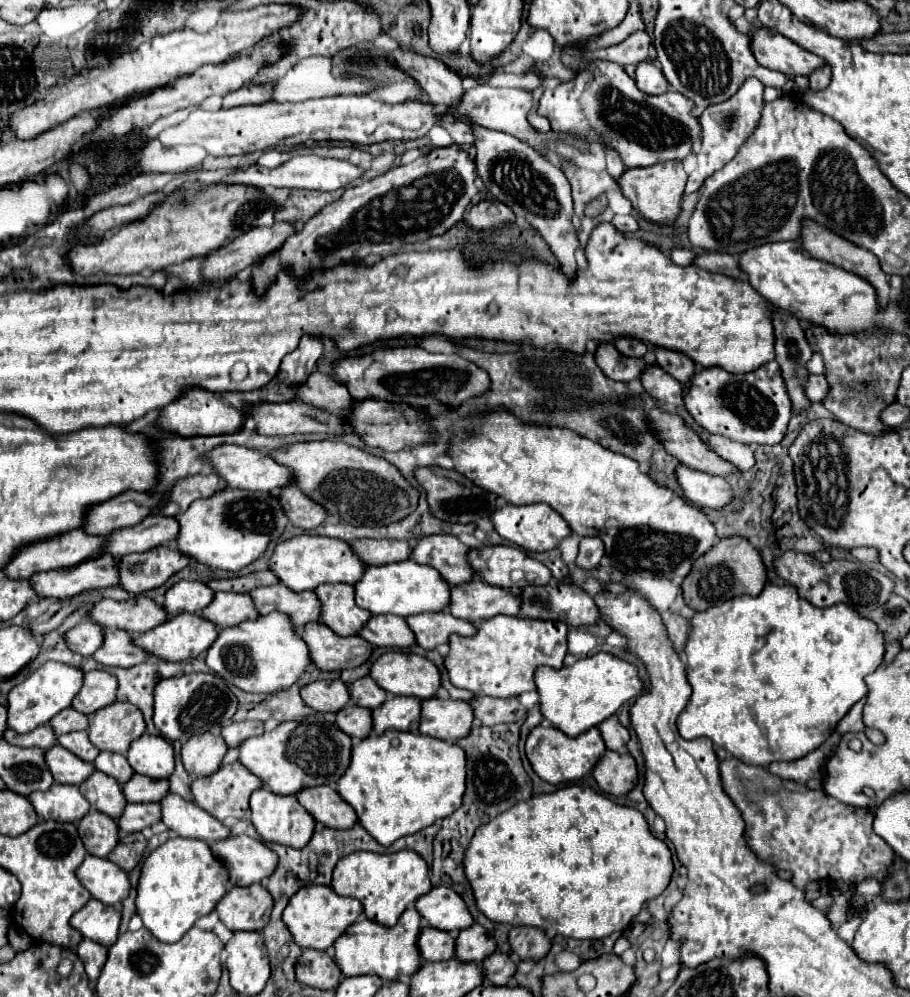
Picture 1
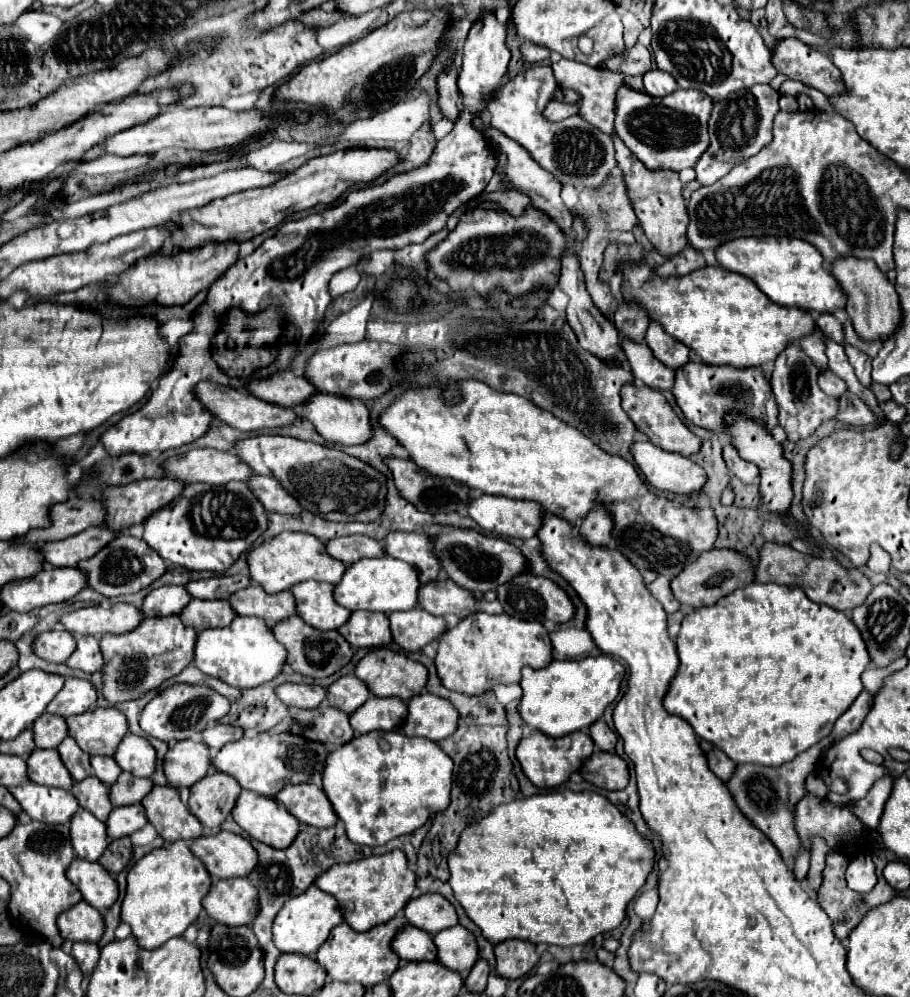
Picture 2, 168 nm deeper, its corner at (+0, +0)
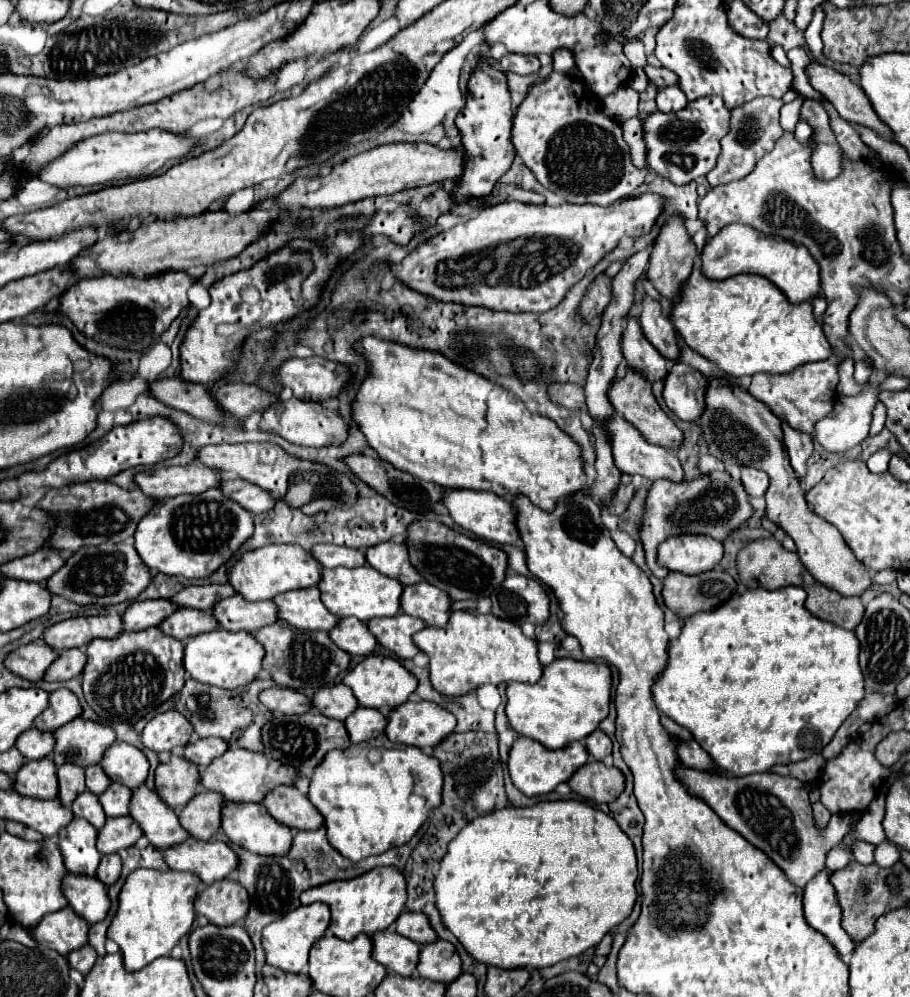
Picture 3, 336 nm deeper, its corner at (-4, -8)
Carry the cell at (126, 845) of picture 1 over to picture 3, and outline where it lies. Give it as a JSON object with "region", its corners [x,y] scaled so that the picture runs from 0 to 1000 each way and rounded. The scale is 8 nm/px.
{"region":[[[125,856],[125,858],[114,858],[114,860],[110,862],[105,880],[108,880],[116,890],[121,890],[121,888],[132,880],[132,872],[134,872],[134,864],[132,864],[132,860],[130,860],[127,856]]]}

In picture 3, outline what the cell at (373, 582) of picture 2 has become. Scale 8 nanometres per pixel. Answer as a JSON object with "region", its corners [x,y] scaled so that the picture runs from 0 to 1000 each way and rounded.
{"region":[[[404,567],[389,569],[389,571],[380,571],[380,569],[356,571],[349,591],[352,591],[354,605],[371,621],[382,617],[393,619],[396,623],[402,623],[409,619],[433,619],[440,611],[442,587],[435,585],[435,581],[426,581],[424,577],[418,577],[413,571]]]}

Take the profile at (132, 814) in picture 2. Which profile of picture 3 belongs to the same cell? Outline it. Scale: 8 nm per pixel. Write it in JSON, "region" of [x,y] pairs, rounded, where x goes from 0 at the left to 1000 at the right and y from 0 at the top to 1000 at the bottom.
{"region":[[[143,817],[119,819],[114,829],[108,834],[105,850],[112,858],[121,858],[121,856],[130,856],[132,852],[145,850],[154,840],[156,840],[156,834]]]}

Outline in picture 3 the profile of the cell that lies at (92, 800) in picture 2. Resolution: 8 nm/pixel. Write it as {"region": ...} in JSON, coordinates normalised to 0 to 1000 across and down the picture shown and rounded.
{"region":[[[92,793],[81,801],[79,815],[81,815],[81,819],[95,821],[105,831],[110,831],[114,827],[114,823],[116,823],[116,817],[114,817],[114,813],[112,813],[112,809],[108,805],[108,799],[101,797],[99,793]]]}

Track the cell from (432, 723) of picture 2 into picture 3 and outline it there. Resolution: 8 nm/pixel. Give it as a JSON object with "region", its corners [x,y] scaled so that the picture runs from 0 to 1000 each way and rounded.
{"region":[[[446,703],[444,707],[429,711],[426,727],[422,731],[431,745],[444,745],[453,749],[479,749],[488,737],[497,735],[501,721],[473,703]]]}

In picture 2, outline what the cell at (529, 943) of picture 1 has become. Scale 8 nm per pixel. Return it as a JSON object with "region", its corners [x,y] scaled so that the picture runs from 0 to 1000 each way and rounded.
{"region":[[[558,942],[558,946],[547,946],[545,952],[545,976],[556,982],[567,982],[582,976],[593,958],[589,956],[589,948],[576,942]]]}

